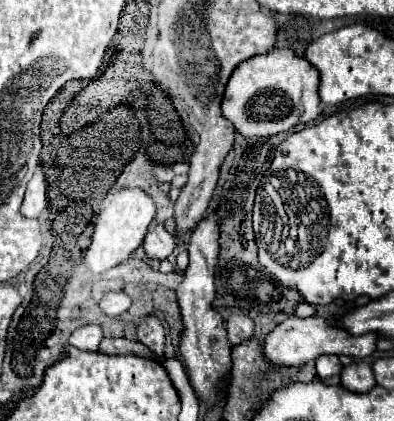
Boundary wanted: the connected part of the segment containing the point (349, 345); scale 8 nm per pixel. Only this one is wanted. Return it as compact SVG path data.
M288 317L276 329L264 339L264 355L274 365L286 365L286 367L302 367L308 361L314 361L320 355L348 355L354 359L364 359L376 351L378 333L366 333L362 337L350 335L346 329L328 323L322 317Z

